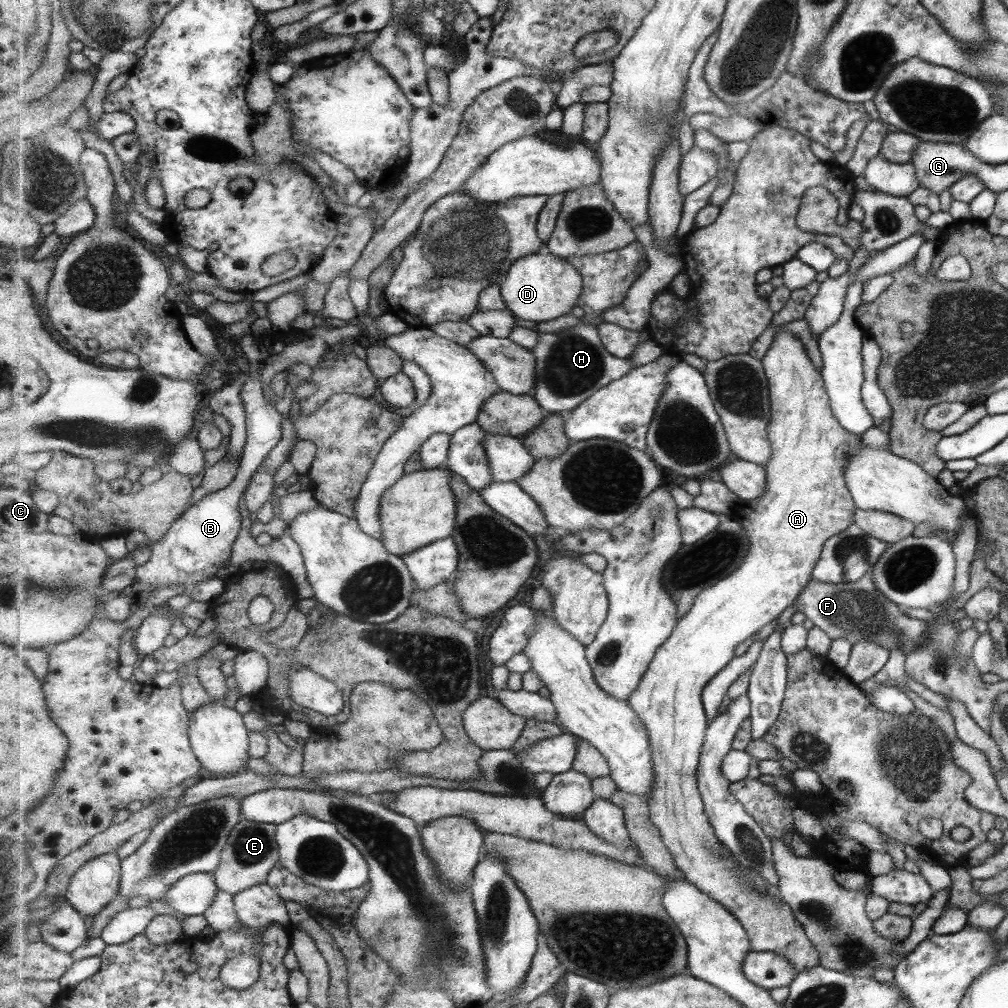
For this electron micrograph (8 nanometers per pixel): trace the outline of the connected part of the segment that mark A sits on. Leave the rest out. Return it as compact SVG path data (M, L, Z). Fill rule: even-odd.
M787 330L779 332L762 363L770 382L771 423L768 433L774 448L772 460L766 467L768 492L751 502L740 501L731 514L747 531L752 542L751 553L737 572L705 589L697 597L691 612L680 619L671 638L659 647L637 690L628 701L650 732L655 770L655 787L648 798L651 820L674 854L678 867L686 874L689 883L713 900L724 904L743 923L753 951L771 951L786 956L800 973L819 966L818 949L814 947L789 904L780 897L775 899L759 893L751 885L751 880L738 870L737 861L730 860L730 856L724 852L723 843L715 835L710 817L706 814L706 805L699 791L699 764L710 723L703 693L707 684L735 658L737 647L742 642L749 640L763 626L771 624L796 602L813 579L826 540L854 524L857 508L846 487L844 471L848 458L860 448L860 438L855 433L847 432L833 416L820 369L815 366L803 342L794 333Z

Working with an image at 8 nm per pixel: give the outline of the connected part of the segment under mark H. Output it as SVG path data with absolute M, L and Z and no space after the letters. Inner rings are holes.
M578 324L561 333L545 333L532 352L537 357L538 385L534 397L549 414L571 414L598 390L636 368L633 360L615 357L603 345L599 324Z

